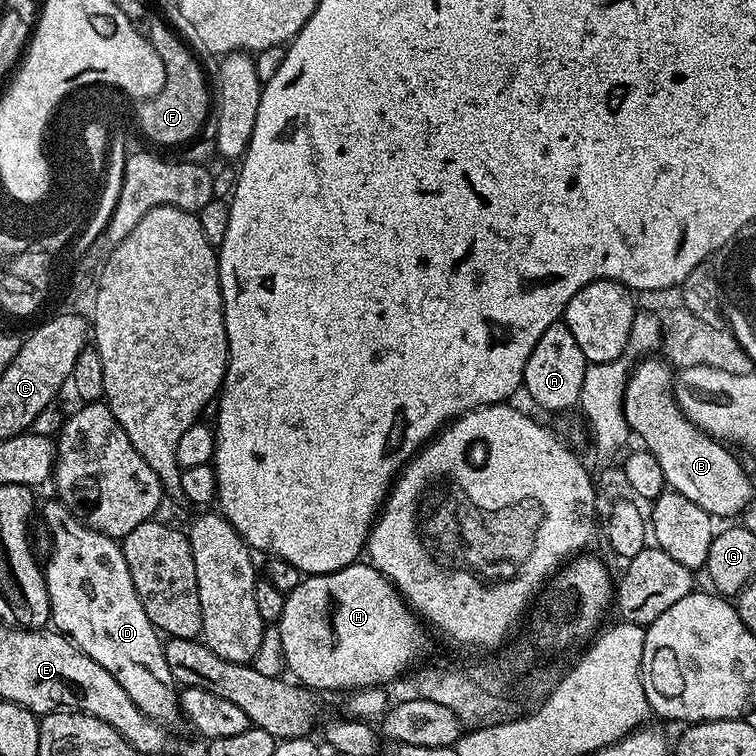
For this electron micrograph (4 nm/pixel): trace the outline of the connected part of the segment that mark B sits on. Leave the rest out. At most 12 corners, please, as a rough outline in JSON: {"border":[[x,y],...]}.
{"border":[[643,360],[625,425],[665,485],[713,518],[739,517],[751,478],[684,417],[673,369]]}

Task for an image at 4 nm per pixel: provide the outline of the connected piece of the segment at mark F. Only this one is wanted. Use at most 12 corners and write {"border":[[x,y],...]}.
{"border":[[167,19],[148,40],[160,94],[136,120],[156,144],[187,145],[210,113],[197,53]]}

